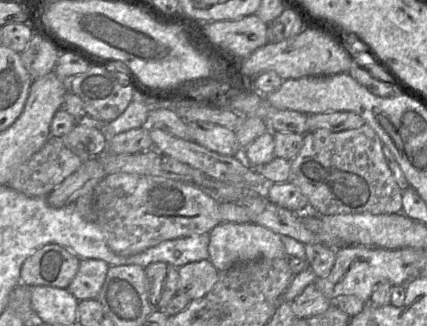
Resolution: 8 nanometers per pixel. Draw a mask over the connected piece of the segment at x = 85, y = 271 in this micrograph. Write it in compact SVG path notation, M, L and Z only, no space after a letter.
M99 259L80 260L79 269L67 288L78 300L96 299L104 284L109 265Z

